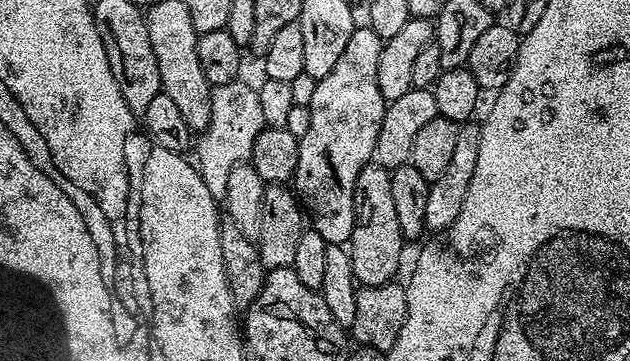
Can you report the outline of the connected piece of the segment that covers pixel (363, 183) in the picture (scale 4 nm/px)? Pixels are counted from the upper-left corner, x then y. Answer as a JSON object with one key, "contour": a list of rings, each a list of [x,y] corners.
{"contour":[[[373,162],[366,164],[356,178],[354,191],[354,229],[348,241],[355,281],[362,286],[389,284],[398,272],[404,241],[400,221],[396,219],[396,201],[392,199],[391,169]]]}

